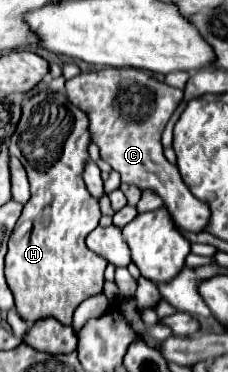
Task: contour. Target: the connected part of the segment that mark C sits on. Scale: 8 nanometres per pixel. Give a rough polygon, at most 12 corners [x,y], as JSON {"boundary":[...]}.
{"boundary":[[147,71],[69,79],[101,159],[157,193],[177,227],[209,205],[165,159],[161,133],[183,99]]}

